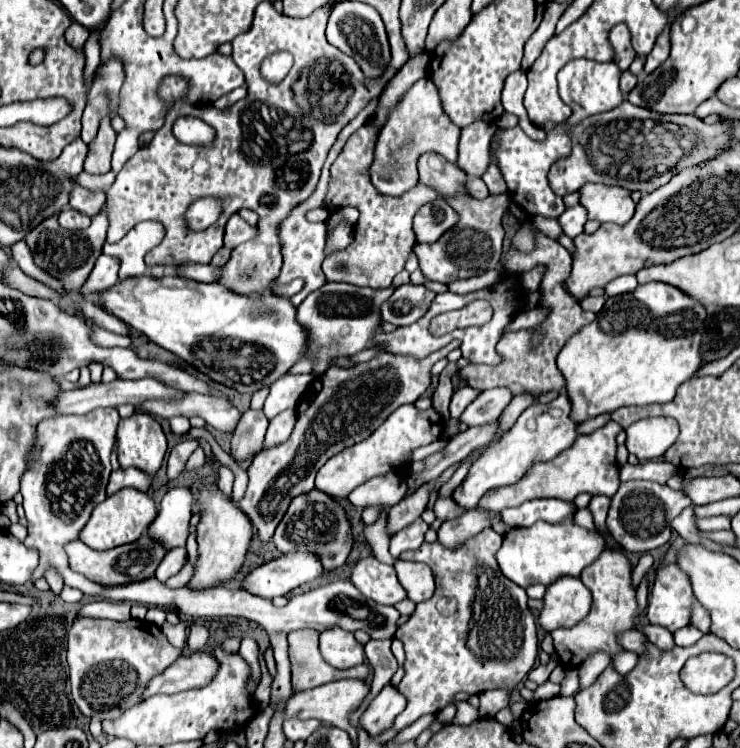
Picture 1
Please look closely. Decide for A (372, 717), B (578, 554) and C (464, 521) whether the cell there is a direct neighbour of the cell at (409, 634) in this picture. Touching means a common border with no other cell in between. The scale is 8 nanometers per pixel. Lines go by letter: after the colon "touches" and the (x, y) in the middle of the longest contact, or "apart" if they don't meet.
A: touches (404, 708)
B: touches (500, 568)
C: touches (463, 541)

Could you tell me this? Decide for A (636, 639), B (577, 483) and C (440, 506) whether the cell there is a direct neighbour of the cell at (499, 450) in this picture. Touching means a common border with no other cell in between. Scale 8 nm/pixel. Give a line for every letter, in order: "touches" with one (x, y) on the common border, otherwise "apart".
A: apart
B: touches (527, 471)
C: touches (459, 504)

